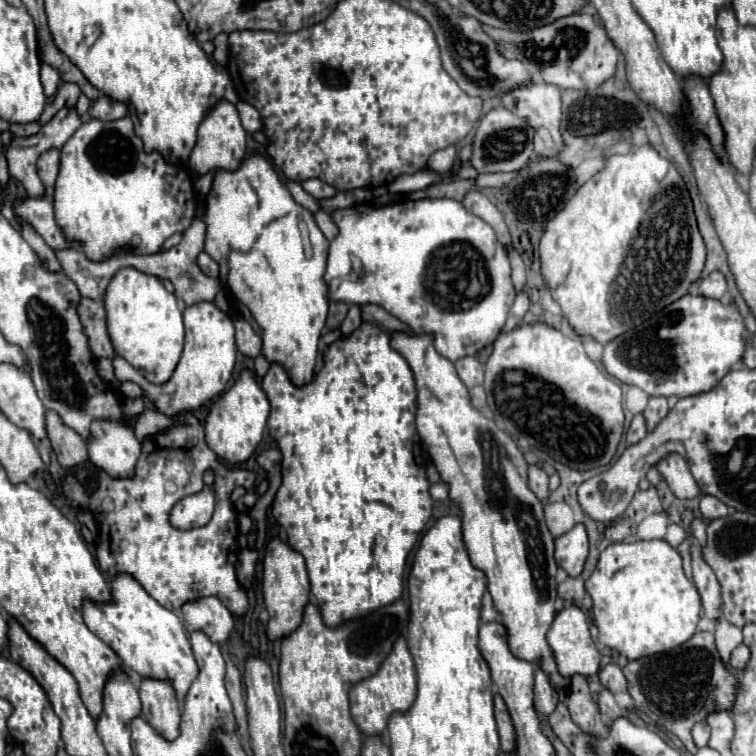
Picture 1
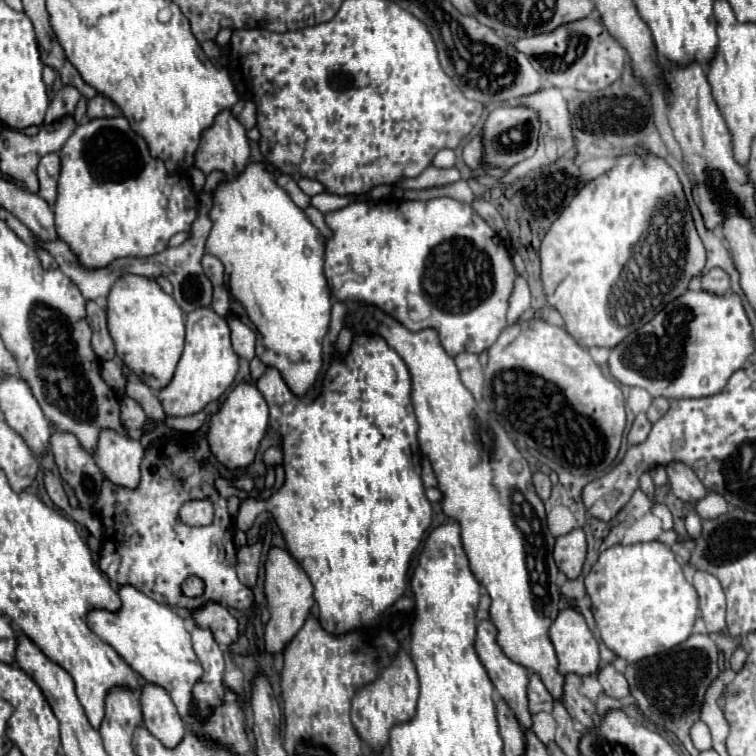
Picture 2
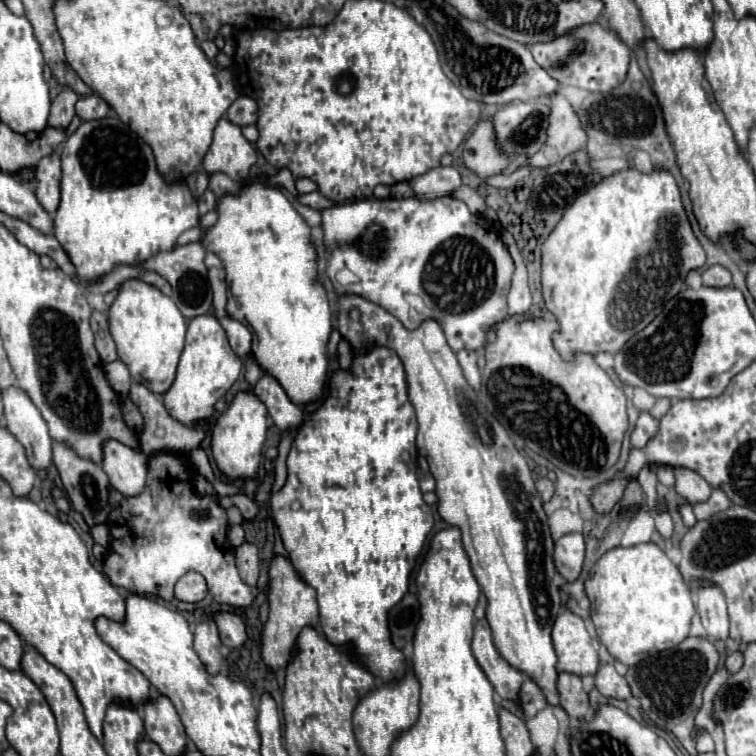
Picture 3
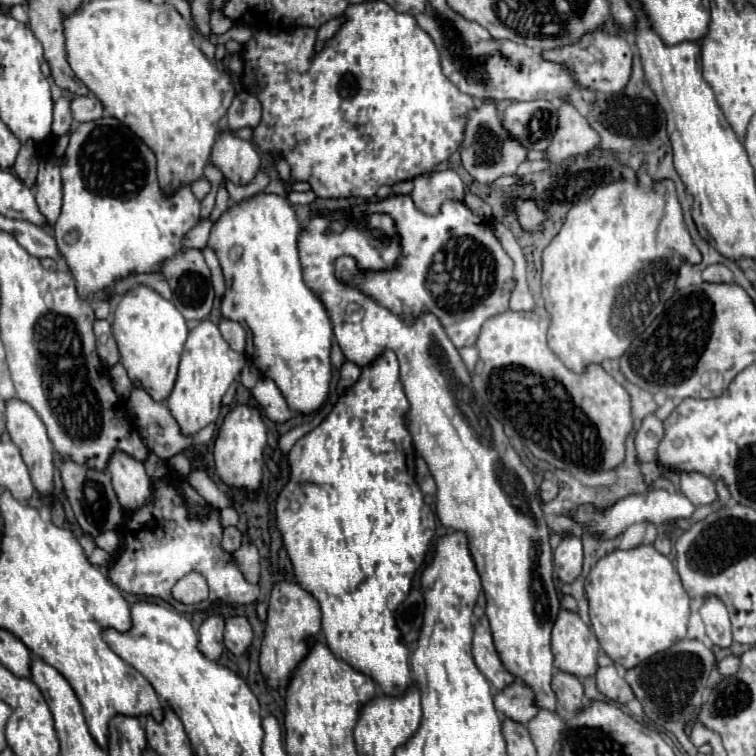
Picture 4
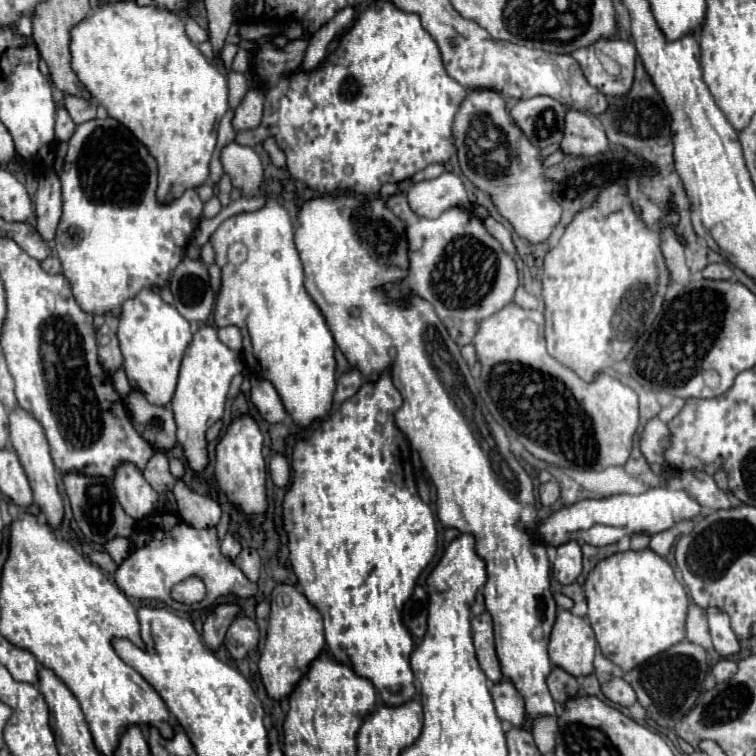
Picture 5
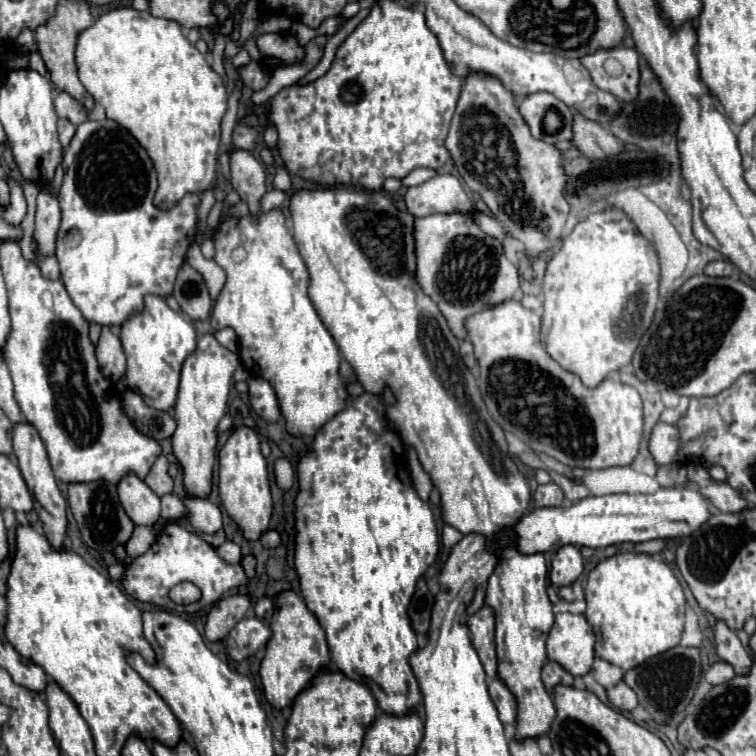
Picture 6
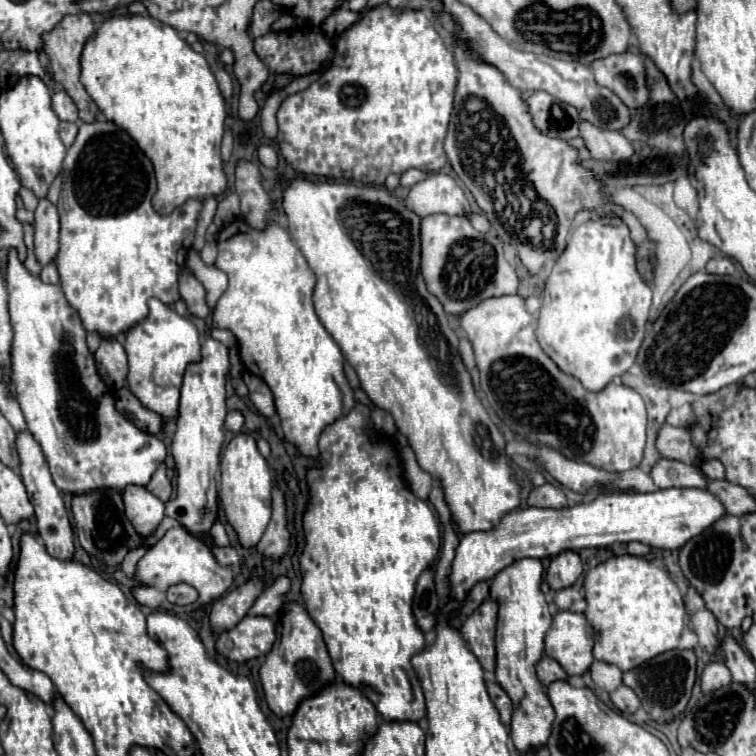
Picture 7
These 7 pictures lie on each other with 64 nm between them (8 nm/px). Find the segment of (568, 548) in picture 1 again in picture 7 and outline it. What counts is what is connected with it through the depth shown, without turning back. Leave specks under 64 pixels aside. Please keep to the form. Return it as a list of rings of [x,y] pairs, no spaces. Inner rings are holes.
[[[564,550],[550,562],[546,572],[546,582],[550,584],[552,590],[562,590],[572,586],[580,574],[582,574],[580,556],[574,550]]]

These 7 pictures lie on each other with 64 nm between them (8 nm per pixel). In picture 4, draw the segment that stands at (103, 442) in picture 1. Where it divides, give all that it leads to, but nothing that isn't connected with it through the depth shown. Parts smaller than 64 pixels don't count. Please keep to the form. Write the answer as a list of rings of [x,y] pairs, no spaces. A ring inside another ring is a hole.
[[[114,450],[108,460],[106,472],[112,478],[112,488],[124,510],[140,508],[140,504],[148,500],[152,488],[142,460],[136,460],[126,452]]]

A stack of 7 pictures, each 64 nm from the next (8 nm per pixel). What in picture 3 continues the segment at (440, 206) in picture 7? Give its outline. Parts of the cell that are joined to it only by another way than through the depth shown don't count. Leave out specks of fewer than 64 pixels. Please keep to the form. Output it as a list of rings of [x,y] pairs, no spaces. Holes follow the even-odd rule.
[[[438,166],[428,170],[424,176],[416,176],[408,180],[408,184],[416,192],[418,200],[434,200],[434,198],[452,194],[452,190],[456,190],[462,184],[462,180],[456,168]]]

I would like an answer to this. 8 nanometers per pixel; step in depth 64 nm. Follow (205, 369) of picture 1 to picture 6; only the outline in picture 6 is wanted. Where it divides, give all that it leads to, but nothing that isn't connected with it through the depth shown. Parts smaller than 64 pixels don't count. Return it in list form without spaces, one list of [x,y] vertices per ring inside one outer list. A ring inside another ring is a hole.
[[[204,334],[198,338],[192,358],[186,358],[182,364],[178,398],[174,404],[176,432],[172,436],[174,455],[178,458],[184,472],[184,488],[192,496],[206,498],[212,488],[212,470],[214,470],[214,448],[218,442],[216,426],[226,412],[226,402],[230,394],[230,382],[240,366],[240,356],[224,348],[214,334]]]

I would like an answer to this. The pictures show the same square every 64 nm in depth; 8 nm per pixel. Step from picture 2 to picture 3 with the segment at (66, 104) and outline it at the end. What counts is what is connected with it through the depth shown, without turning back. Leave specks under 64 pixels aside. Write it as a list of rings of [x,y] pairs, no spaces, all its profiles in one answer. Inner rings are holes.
[[[64,88],[52,102],[52,108],[50,108],[50,116],[48,116],[48,126],[54,126],[54,128],[66,128],[70,124],[70,120],[74,118],[76,110],[76,102],[78,102],[78,94],[70,88]]]

